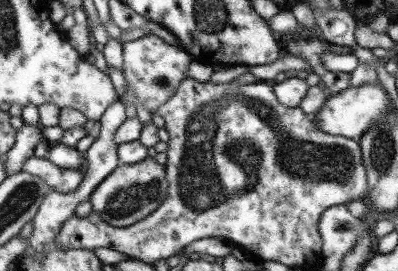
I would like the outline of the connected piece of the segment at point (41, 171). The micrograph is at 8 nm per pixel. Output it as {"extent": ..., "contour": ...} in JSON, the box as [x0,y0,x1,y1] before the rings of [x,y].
{"extent":[22,155,83,193],"contour":[[[33,155],[22,162],[22,172],[42,178],[53,191],[60,193],[74,190],[83,178],[83,172],[80,170],[62,169],[45,157],[38,158]]]}

